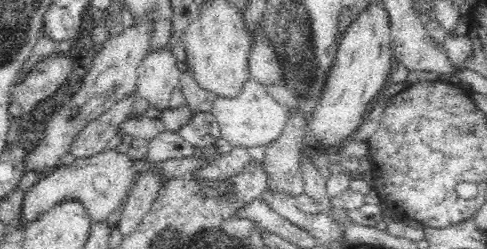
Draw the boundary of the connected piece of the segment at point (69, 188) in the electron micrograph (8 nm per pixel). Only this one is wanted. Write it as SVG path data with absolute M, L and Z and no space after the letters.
M102 150L98 154L88 158L77 158L68 164L60 165L47 172L42 180L38 180L33 186L25 191L21 215L23 222L34 222L41 214L49 208L59 205L68 199L76 199L86 209L88 216L93 222L102 222L108 215L121 206L122 198L131 193L132 187L143 173L133 171L135 160L115 150Z

